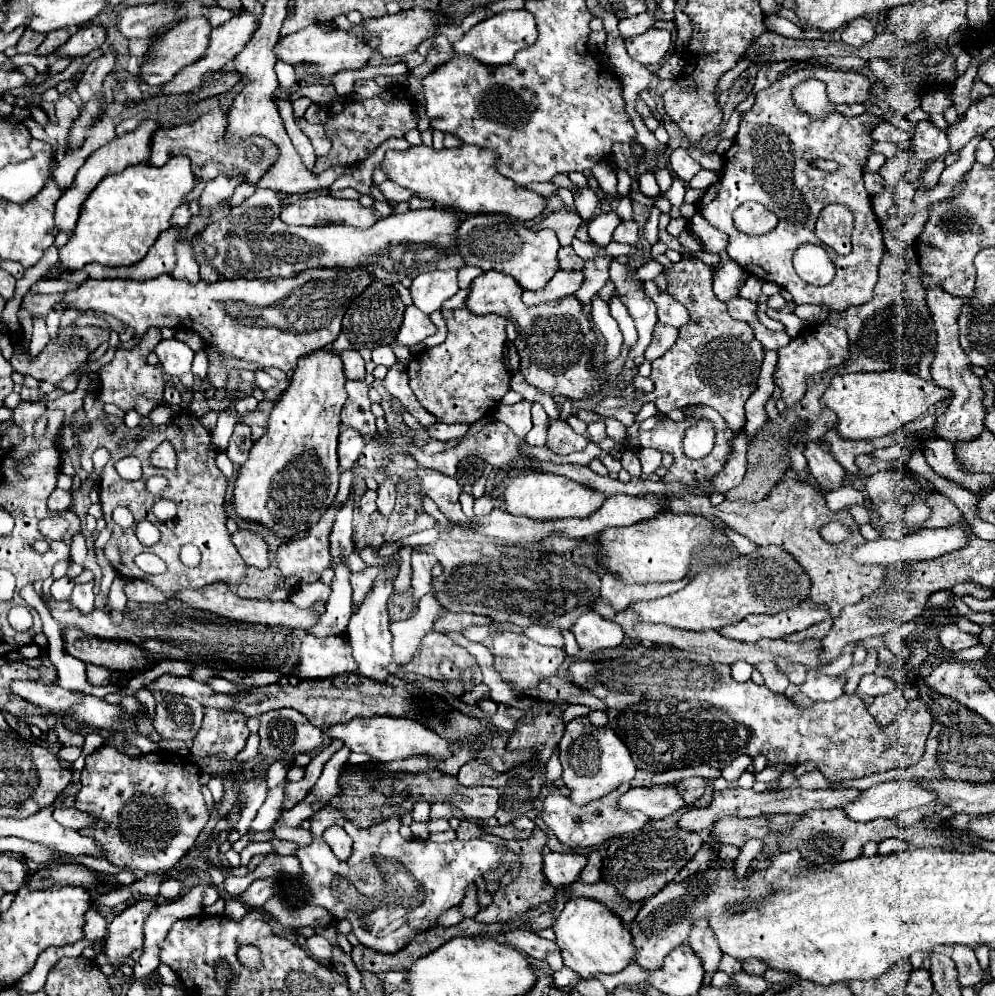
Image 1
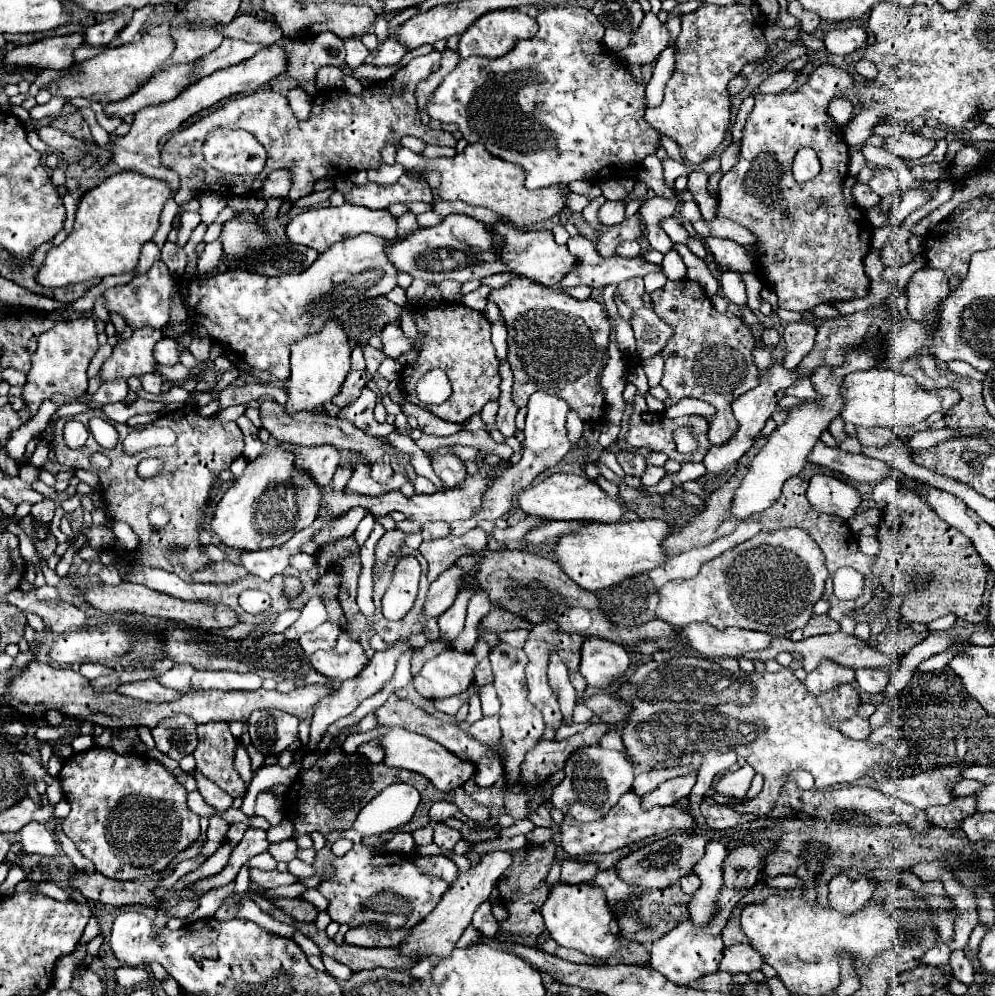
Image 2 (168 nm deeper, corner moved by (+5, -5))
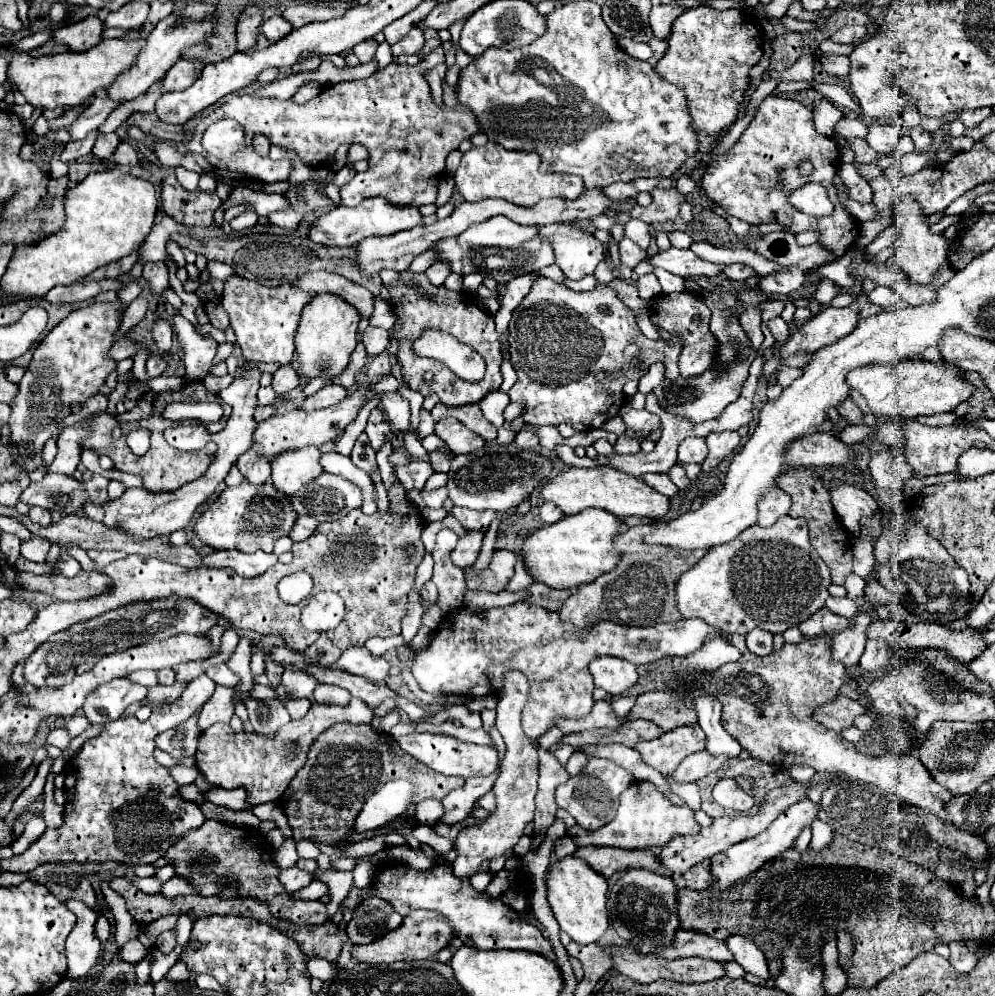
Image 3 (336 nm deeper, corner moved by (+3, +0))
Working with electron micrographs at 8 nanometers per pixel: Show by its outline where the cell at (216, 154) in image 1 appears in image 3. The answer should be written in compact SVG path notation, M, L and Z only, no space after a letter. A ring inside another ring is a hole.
M438 46L434 52L430 52L426 56L424 62L416 64L416 66L408 66L408 64L388 64L386 68L380 68L378 72L374 72L370 78L366 80L354 80L354 82L340 82L334 86L326 86L316 98L308 100L306 104L298 106L292 100L276 100L276 98L256 98L250 94L244 96L234 96L230 98L224 106L216 108L212 114L208 114L196 128L194 136L190 138L190 142L186 142L186 150L188 152L198 152L200 154L200 140L202 140L202 132L206 132L206 128L214 122L214 120L222 120L222 118L232 118L238 120L238 124L242 124L246 128L246 148L244 148L244 160L238 160L238 156L232 156L230 160L214 160L212 164L220 168L228 168L228 170L238 170L238 172L246 172L250 176L254 176L256 180L262 180L266 184L272 182L282 182L288 178L290 174L290 162L282 160L282 162L274 162L274 160L264 160L258 158L258 154L254 152L250 138L254 138L256 134L264 134L272 140L272 144L284 146L286 150L294 150L298 152L300 160L306 166L318 166L320 162L330 162L334 152L338 150L340 144L364 144L370 152L370 162L368 162L368 170L366 172L356 172L356 178L352 178L348 184L344 184L340 188L340 198L344 206L356 206L360 200L364 198L372 198L372 196L384 196L390 204L396 206L424 206L424 204L432 204L436 200L436 190L438 190L438 182L446 170L446 158L452 150L458 150L462 140L470 140L472 134L480 132L478 122L474 120L474 114L470 114L470 108L466 108L464 104L458 104L454 108L450 106L438 106L432 98L430 86L422 76L422 70L434 68L436 64L444 62L444 52Z

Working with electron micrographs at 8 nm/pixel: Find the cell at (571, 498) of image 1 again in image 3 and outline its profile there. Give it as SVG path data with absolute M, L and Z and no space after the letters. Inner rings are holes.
M570 468L562 476L544 484L540 488L540 494L544 500L554 500L554 504L568 516L578 514L586 508L600 508L618 518L626 518L626 516L664 518L670 510L670 498L650 488L644 480L614 468Z

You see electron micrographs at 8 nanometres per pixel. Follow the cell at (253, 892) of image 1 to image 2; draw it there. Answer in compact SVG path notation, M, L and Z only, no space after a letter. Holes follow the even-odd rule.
M250 869L250 879L258 887L280 887L280 885L290 885L290 883L298 881L288 871L280 873L280 871L260 871L260 869Z

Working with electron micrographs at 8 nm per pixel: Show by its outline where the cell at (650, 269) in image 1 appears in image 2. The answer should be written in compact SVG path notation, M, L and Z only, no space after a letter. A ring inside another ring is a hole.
M660 271L660 273L650 273L650 275L644 277L644 281L646 281L646 291L652 293L654 289L664 287L664 283L666 283L666 275L664 275L662 271Z

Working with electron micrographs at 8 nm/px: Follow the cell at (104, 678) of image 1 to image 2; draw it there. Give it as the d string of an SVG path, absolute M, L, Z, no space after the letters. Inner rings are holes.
M82 663L82 667L80 667L80 675L84 675L90 681L94 681L96 677L108 675L108 673L114 673L114 667L108 667L102 663Z

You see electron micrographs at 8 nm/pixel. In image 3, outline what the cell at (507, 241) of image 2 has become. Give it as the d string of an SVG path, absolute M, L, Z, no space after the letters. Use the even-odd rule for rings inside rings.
M556 222L538 226L538 232L540 238L552 242L556 264L572 280L580 280L582 276L592 274L596 264L604 258L604 246L600 250L600 240L574 224Z

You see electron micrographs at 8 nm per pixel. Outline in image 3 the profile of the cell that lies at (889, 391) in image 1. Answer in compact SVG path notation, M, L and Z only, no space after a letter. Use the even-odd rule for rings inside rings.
M902 360L898 364L868 364L854 368L848 378L848 386L858 390L874 416L886 418L916 418L932 416L938 412L954 412L958 404L966 402L976 386L960 376L960 368L954 364L936 364L928 360Z

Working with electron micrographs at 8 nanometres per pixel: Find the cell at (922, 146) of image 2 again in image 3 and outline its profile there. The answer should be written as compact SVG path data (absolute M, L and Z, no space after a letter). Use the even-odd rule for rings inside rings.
M872 124L868 126L866 142L878 154L894 154L898 148L898 134L894 124Z

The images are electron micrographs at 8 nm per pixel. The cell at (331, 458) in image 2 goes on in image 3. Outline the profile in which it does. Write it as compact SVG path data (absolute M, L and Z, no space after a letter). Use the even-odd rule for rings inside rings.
M308 446L276 456L270 476L274 488L278 488L284 496L296 494L296 490L300 490L322 472L322 466L318 464L320 454L322 452L316 446Z

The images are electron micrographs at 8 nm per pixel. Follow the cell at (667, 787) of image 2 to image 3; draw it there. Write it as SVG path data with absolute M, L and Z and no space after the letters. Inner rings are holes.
M706 750L692 752L690 756L686 756L680 762L680 766L676 768L676 772L672 776L678 782L696 782L702 776L722 768L726 760L728 760L728 756L710 756L710 752L706 752Z

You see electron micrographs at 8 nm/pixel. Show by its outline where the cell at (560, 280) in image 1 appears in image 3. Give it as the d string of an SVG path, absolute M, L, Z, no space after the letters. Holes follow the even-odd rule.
M678 248L662 250L656 256L648 258L648 262L652 266L660 266L660 268L668 270L670 274L678 274L682 278L698 278L698 276L714 278L724 272L724 266L706 262L706 260L698 258L692 250L678 250Z

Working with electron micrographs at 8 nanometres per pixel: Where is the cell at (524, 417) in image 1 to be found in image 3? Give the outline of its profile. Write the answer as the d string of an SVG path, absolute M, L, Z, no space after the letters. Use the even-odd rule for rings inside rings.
M524 428L517 434L514 442L519 448L534 450L539 445L539 438L533 430Z

